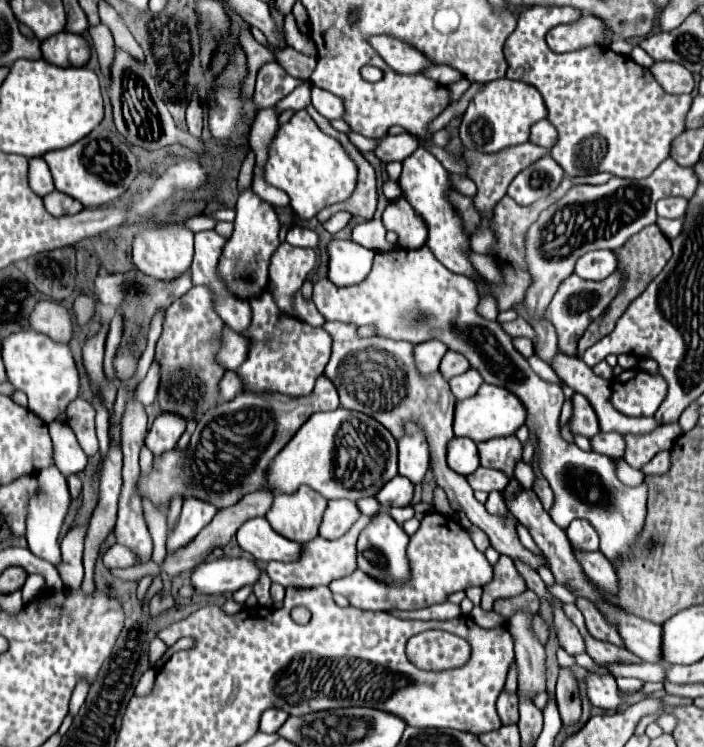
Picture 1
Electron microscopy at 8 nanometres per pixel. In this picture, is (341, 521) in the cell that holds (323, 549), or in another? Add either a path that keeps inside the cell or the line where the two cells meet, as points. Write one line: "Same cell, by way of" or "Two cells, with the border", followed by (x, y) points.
Two cells, with the border (319, 535), (322, 538), (326, 538), (326, 540), (337, 540), (350, 530), (352, 524), (355, 524), (361, 515)

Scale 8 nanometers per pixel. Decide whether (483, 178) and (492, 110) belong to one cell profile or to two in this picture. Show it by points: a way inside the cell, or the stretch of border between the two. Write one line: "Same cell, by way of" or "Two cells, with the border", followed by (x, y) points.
Two cells, with the border (465, 149), (481, 153), (496, 153), (502, 150), (502, 148), (517, 146), (529, 141)

